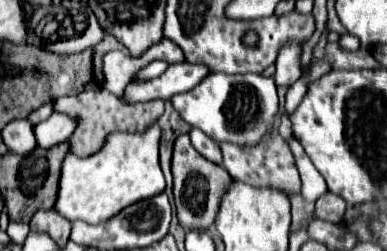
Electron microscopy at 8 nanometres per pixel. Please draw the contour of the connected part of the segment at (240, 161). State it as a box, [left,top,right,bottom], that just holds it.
[220,87,300,197]

